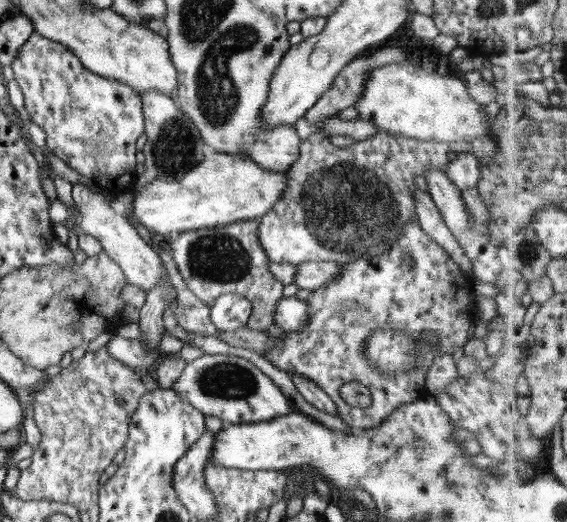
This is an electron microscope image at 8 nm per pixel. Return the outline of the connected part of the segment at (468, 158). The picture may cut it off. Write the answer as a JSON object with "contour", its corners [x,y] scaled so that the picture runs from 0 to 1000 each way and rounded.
{"contour":[[[831,287],[827,291],[804,291],[801,307],[788,316],[787,333],[801,354],[811,364],[841,356],[848,339],[843,295]]]}

